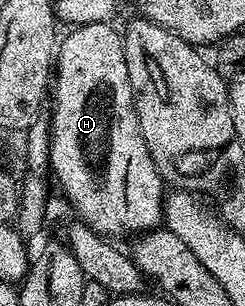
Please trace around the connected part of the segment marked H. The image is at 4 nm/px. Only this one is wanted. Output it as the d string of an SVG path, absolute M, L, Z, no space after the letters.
M98 22L98 23L90 23L89 25L78 25L75 26L71 31L65 32L68 33L63 34L62 40L58 45L58 52L54 58L54 84L50 89L50 109L52 105L52 113L50 112L50 124L52 126L52 155L50 158L50 169L54 174L55 181L55 173L56 173L56 181L60 184L61 189L64 191L65 195L68 196L68 201L70 204L76 208L75 216L79 218L79 220L83 221L85 225L89 225L89 227L94 230L96 233L99 233L101 237L105 239L117 239L116 237L124 237L127 233L132 233L131 235L139 235L142 233L148 233L151 229L157 228L164 220L164 202L166 200L166 183L160 178L160 172L158 171L158 167L154 165L154 159L150 159L150 151L146 151L146 143L142 139L142 131L140 130L140 124L138 123L138 115L136 114L136 108L134 107L134 99L132 98L132 88L130 87L130 75L126 71L126 55L124 54L124 38L121 36L119 32L116 33L113 26L106 22Z

